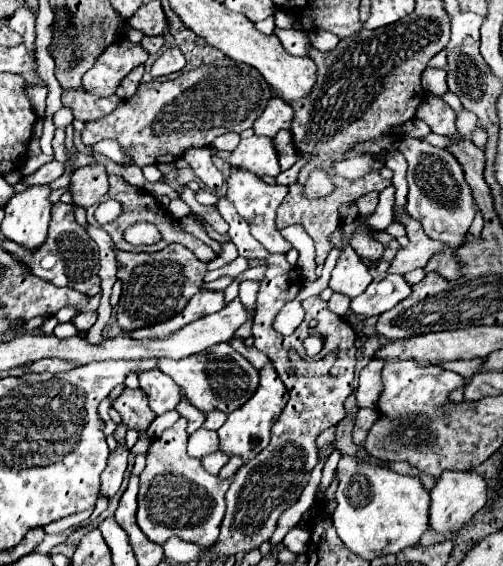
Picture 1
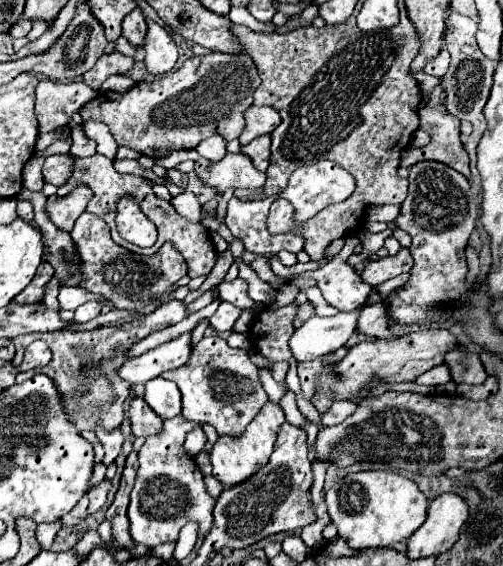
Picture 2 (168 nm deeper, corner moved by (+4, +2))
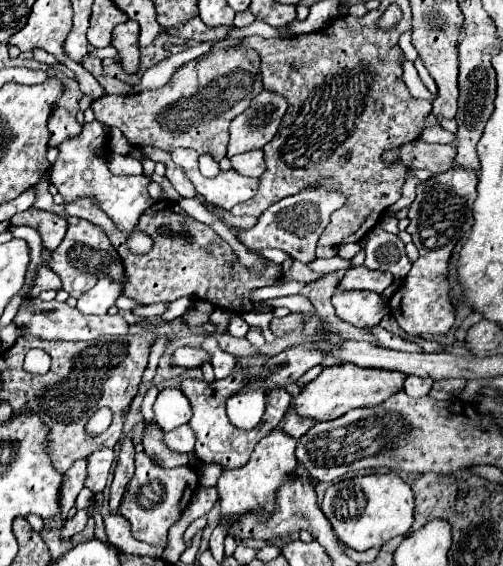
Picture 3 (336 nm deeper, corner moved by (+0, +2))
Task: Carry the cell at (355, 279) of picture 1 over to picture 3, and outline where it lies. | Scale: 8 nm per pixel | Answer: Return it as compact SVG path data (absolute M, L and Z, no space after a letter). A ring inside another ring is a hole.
M335 292L333 294L335 314L355 328L371 330L389 312L387 302L373 292Z

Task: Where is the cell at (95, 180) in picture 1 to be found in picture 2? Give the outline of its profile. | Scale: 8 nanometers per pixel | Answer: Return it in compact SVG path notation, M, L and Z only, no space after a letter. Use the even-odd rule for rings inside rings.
M79 184L71 190L69 196L57 198L53 204L47 204L47 212L57 228L71 232L75 220L81 216L81 212L85 212L91 198L93 190L89 190L89 186L85 184Z

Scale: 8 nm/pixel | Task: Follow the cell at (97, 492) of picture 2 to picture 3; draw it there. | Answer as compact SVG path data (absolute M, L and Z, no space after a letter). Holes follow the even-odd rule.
M88 509L78 510L73 518L69 518L65 522L65 526L61 528L61 538L69 540L72 536L82 531L89 520Z

